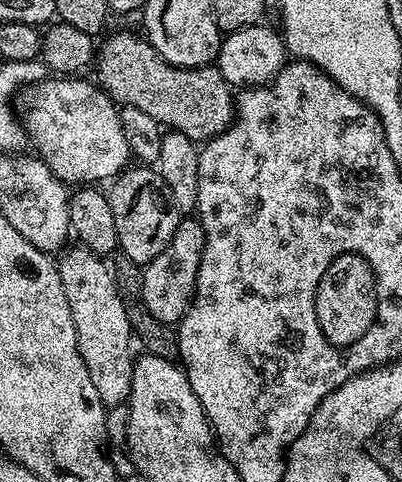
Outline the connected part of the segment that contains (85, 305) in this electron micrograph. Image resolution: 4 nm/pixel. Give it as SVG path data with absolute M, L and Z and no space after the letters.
M66 247L56 261L63 294L67 294L71 306L71 322L75 322L77 349L95 390L99 390L99 398L107 406L121 406L129 399L135 359L135 333L129 321L127 300L117 288L112 267L90 248L77 247Z

